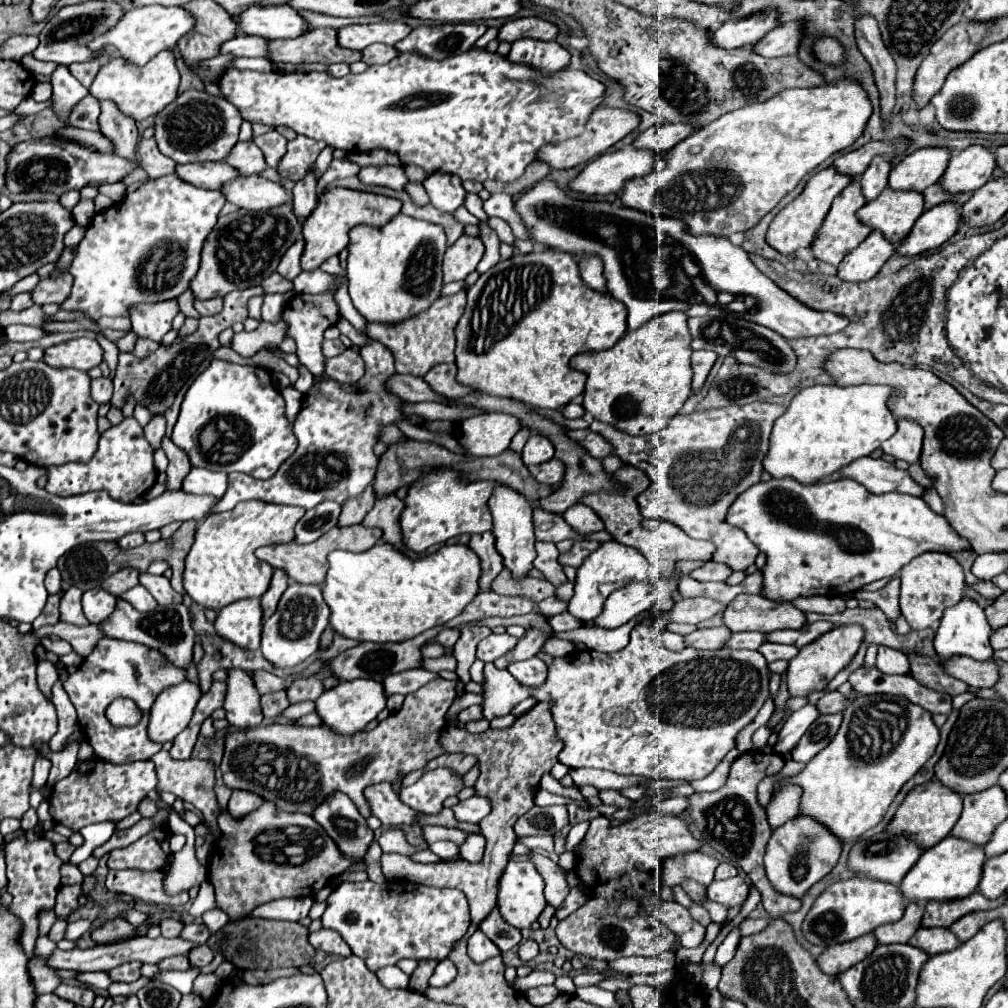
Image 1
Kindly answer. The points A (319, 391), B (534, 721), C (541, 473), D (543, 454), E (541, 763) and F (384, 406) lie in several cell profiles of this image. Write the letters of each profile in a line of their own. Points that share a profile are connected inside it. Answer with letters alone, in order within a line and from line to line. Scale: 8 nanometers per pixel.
A F
B E
C
D

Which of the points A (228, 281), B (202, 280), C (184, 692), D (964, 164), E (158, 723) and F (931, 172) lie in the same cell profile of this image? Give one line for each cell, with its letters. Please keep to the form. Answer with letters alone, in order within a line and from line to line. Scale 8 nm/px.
A B
C E
D
F

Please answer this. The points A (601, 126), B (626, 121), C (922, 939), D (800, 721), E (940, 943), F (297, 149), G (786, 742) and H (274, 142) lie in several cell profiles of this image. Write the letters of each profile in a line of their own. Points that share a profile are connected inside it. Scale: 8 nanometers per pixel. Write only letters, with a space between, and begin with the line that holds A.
A B
C E
D G
F
H

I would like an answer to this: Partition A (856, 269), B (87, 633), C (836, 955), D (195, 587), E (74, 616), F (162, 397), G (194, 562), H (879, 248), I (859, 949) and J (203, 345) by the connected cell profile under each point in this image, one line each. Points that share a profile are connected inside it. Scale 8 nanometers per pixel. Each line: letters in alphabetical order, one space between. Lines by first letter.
A H
B
C I
D G
E
F J

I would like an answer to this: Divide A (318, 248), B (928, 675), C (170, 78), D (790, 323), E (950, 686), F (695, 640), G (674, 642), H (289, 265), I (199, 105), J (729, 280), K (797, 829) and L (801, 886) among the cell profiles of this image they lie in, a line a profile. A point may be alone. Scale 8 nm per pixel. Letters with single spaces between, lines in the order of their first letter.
A
B E
C
D J
F
G
H
I
K L

